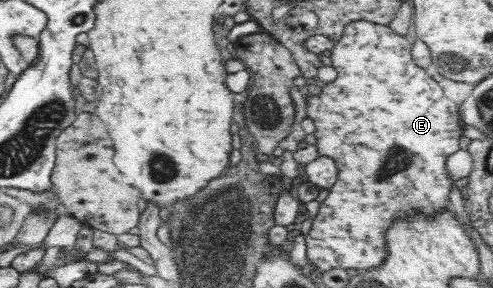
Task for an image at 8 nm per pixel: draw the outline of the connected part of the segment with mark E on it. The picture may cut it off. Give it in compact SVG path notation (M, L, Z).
M353 20L349 24L345 24L341 38L335 41L333 48L329 50L331 62L337 69L338 75L333 82L322 83L321 91L317 95L311 95L305 92L305 102L307 117L315 123L315 146L319 157L327 156L331 158L338 169L338 180L334 184L329 196L324 202L321 202L318 214L315 220L312 220L312 227L305 237L307 245L307 259L311 264L321 271L327 272L332 268L358 268L359 270L370 270L382 264L386 258L385 254L385 230L389 228L389 224L395 220L395 216L409 216L411 212L424 212L424 214L435 214L435 210L445 209L449 204L449 192L454 188L453 181L449 177L446 170L446 161L450 155L457 153L459 148L459 139L462 137L463 123L460 115L460 109L455 102L450 99L443 87L432 77L426 69L417 66L411 56L411 42L413 38L409 36L401 36L395 34L387 25L375 24L367 20Z

